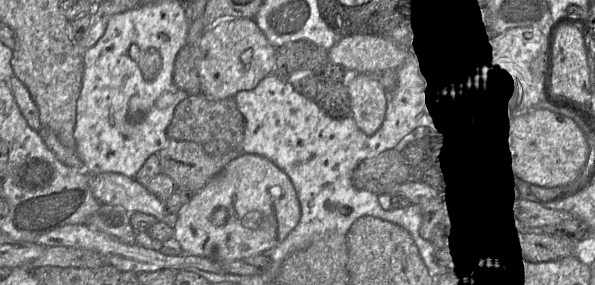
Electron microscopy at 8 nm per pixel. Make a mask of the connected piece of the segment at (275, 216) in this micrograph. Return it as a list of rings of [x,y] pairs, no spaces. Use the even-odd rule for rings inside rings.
[[[242,153],[181,208],[174,238],[183,253],[231,263],[275,248],[300,217],[300,202],[288,175],[263,156]]]

